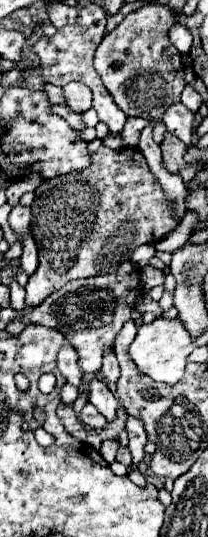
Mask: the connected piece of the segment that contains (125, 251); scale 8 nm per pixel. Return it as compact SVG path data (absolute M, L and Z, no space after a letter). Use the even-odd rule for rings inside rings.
M101 146L91 156L91 166L75 170L75 174L65 174L63 178L53 178L51 182L39 184L35 190L31 212L31 234L39 248L39 266L35 274L29 276L25 290L27 304L33 308L71 280L115 272L125 260L131 258L137 246L163 240L179 224L173 218L173 206L169 198L157 184L157 178L149 172L145 156L139 150L111 150L107 146Z

